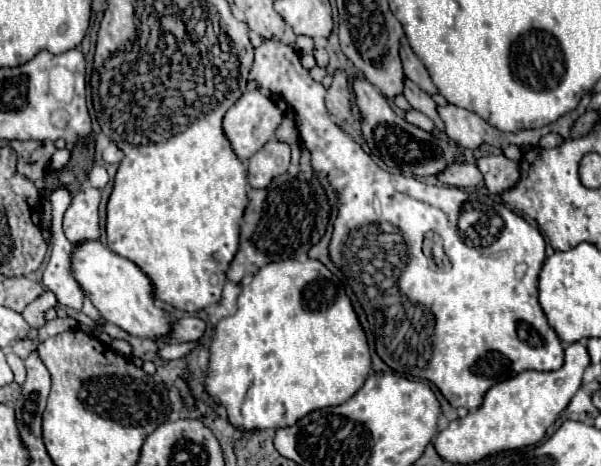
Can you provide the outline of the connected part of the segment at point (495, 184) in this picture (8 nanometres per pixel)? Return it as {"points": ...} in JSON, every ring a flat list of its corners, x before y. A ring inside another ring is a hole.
{"points":[[487,155,477,161,477,167,485,177,485,187,491,193,503,193,509,189,509,161,505,159,505,155]]}

